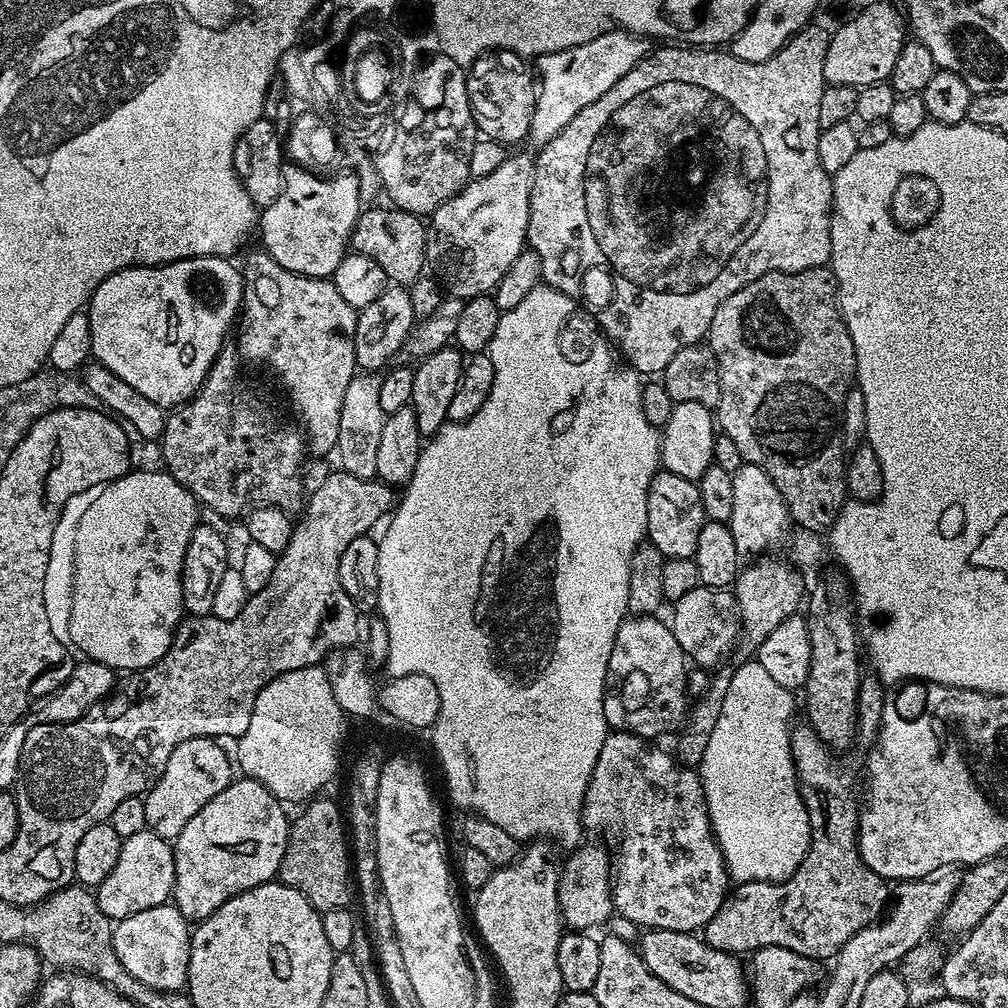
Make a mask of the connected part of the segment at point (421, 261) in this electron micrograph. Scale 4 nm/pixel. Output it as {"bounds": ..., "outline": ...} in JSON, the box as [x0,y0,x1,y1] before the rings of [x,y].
{"bounds":[350,206,426,286],"outline":[[[395,206],[388,208],[365,207],[361,211],[352,231],[350,248],[351,251],[358,254],[366,254],[366,258],[374,258],[374,262],[378,262],[378,266],[382,266],[382,270],[388,275],[389,281],[393,285],[409,286],[419,279],[426,268],[426,224],[421,217],[412,212],[404,212]]]}

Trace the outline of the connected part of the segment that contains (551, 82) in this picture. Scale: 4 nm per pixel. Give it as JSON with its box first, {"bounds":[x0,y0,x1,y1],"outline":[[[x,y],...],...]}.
{"bounds":[534,28,651,137],"outline":[[[619,28],[580,46],[537,57],[534,64],[538,75],[534,121],[544,120],[545,137],[558,135],[568,125],[570,118],[578,114],[578,110],[586,110],[590,102],[598,102],[598,98],[602,98],[602,94],[606,94],[606,90],[610,90],[618,78],[624,77],[638,61],[644,59],[651,48],[645,37]]]}

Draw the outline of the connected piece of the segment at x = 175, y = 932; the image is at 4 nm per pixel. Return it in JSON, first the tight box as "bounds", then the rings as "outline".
{"bounds":[112,903,192,992],"outline":[[[175,903],[150,906],[150,910],[138,910],[138,914],[115,921],[112,941],[118,962],[122,962],[138,982],[146,982],[146,986],[163,992],[179,992],[187,985],[192,941],[190,921],[176,909]]]}

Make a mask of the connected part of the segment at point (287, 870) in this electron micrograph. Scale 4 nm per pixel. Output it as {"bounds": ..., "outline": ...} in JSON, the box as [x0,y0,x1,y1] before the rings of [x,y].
{"bounds":[278,799,354,914],"outline":[[[313,799],[303,809],[305,812],[297,820],[295,817],[291,821],[286,854],[278,873],[279,883],[298,890],[298,894],[307,898],[321,914],[326,910],[347,908],[354,900],[354,877],[346,816],[341,805],[339,808],[334,801],[324,799]]]}

